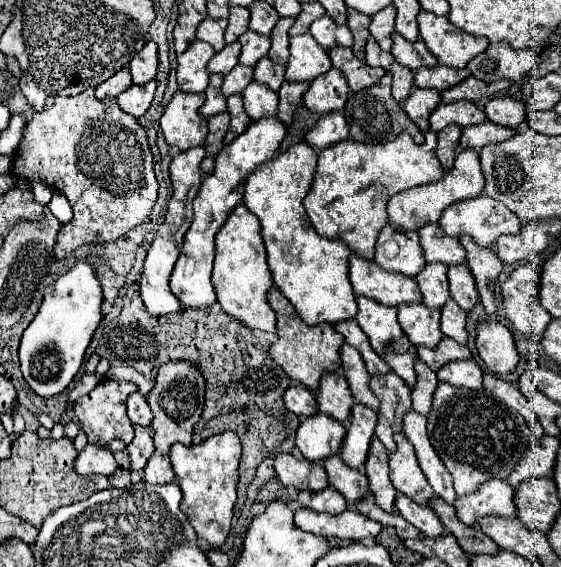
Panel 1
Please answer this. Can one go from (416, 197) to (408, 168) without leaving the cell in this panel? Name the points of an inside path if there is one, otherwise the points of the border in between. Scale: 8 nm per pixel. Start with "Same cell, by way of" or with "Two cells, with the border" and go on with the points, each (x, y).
Two cells, with the border (388, 223), (387, 204), (393, 196), (396, 196), (399, 192), (415, 188), (415, 186), (438, 182), (446, 174), (446, 171)

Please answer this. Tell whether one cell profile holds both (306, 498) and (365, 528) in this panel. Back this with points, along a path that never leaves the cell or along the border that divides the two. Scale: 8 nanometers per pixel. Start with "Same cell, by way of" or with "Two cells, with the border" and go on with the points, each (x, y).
Two cells, with the border (303, 507), (310, 508), (311, 510), (317, 512), (327, 512), (327, 514), (332, 515), (341, 514), (341, 512), (344, 512), (346, 509), (350, 507)

